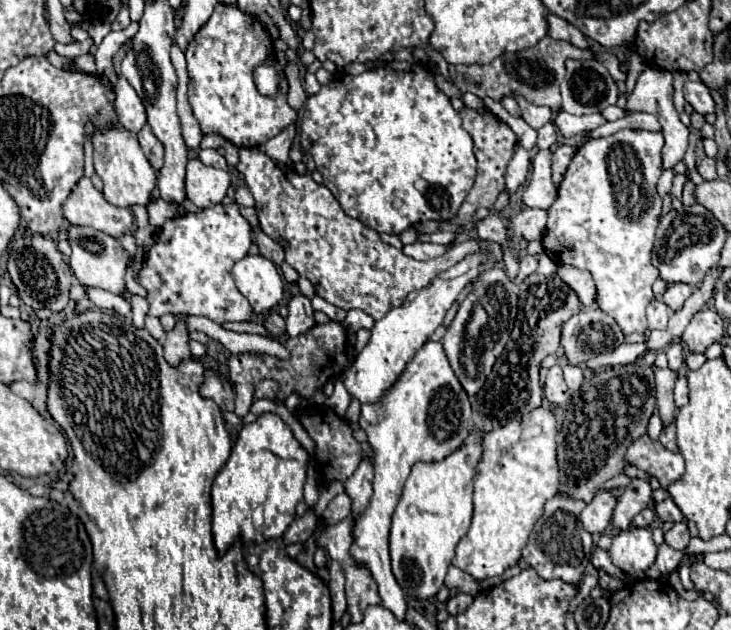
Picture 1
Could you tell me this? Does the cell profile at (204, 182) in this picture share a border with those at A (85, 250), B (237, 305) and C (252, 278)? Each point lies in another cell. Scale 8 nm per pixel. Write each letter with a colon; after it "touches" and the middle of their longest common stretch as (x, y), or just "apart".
A: apart
B: touches (211, 205)
C: apart

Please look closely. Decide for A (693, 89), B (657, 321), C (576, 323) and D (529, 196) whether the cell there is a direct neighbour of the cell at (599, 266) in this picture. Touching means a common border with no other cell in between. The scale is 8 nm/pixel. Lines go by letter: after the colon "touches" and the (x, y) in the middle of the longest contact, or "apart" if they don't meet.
A: apart
B: touches (645, 312)
C: touches (612, 319)
D: touches (555, 197)

